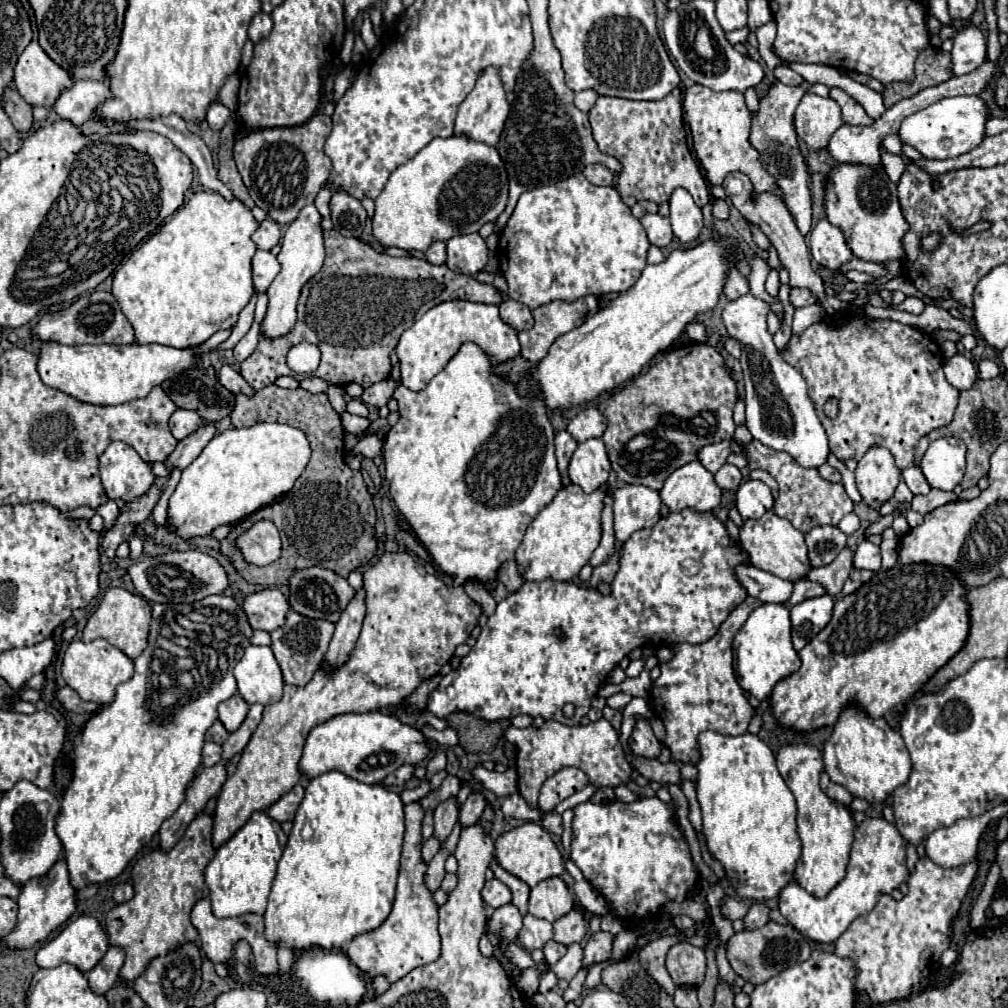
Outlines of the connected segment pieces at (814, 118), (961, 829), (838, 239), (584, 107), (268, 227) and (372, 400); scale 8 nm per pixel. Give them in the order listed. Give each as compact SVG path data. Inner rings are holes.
M805 93L795 109L795 131L805 145L819 153L827 149L831 135L843 125L841 107L831 97L819 97Z
M981 815L977 819L961 819L951 827L933 831L925 843L927 857L945 869L971 863L977 855L977 843L987 823L989 817Z
M827 219L819 221L817 227L813 227L809 247L813 259L831 271L839 271L853 257L853 253L845 243L843 231L833 227Z
M587 89L587 91L581 91L581 93L577 93L575 95L575 107L577 109L581 109L581 111L589 111L593 105L595 105L595 101L597 101L597 93L593 91L593 89Z
M265 219L265 221L259 223L259 227L257 227L257 231L253 233L251 239L255 241L257 249L265 249L265 251L269 251L269 249L271 249L273 245L277 245L279 239L281 239L279 225L277 225L273 219Z
M389 377L389 379L383 379L381 383L375 383L373 387L369 387L363 393L361 401L367 405L373 405L373 407L383 407L393 397L393 391L395 391L395 381Z

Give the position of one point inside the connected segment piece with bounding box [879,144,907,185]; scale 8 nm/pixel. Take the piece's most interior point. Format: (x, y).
(894, 165)

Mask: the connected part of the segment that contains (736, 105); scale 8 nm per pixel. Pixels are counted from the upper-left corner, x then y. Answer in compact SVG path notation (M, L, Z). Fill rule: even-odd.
M693 85L693 87L685 89L683 107L685 107L687 123L689 123L689 129L691 129L691 135L693 135L693 149L697 153L697 157L699 157L699 161L701 161L701 165L705 169L705 175L707 175L707 179L709 179L711 185L721 185L727 173L741 171L741 173L745 173L753 181L755 191L759 191L759 193L761 191L775 191L777 195L781 195L781 191L775 185L775 179L761 167L759 153L749 143L751 113L749 113L749 109L745 105L745 99L743 99L741 91L713 91L713 89L703 87L703 85Z

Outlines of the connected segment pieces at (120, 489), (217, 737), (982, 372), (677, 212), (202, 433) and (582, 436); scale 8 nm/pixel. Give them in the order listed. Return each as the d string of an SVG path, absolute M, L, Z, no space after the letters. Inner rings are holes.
M111 443L99 457L99 471L109 499L131 501L141 497L155 481L151 465L125 443Z
M215 721L213 723L213 727L207 731L207 735L205 735L205 739L207 741L213 741L213 743L225 743L225 739L229 737L229 731L225 729L225 725L221 723L221 721Z
M982 359L978 364L978 377L989 380L997 377L1000 373L998 365L990 359Z
M679 187L673 191L669 199L669 207L671 207L669 219L671 219L673 235L679 237L683 243L691 243L693 239L697 239L703 227L703 217L693 197Z
M205 423L197 433L179 441L175 451L163 461L167 471L171 473L173 469L185 469L189 463L193 463L199 457L199 453L205 449L205 445L213 439L213 435L215 435L215 427Z
M587 407L577 413L577 417L567 425L567 431L575 441L587 441L591 437L601 437L607 429L607 419L597 411L597 407Z

